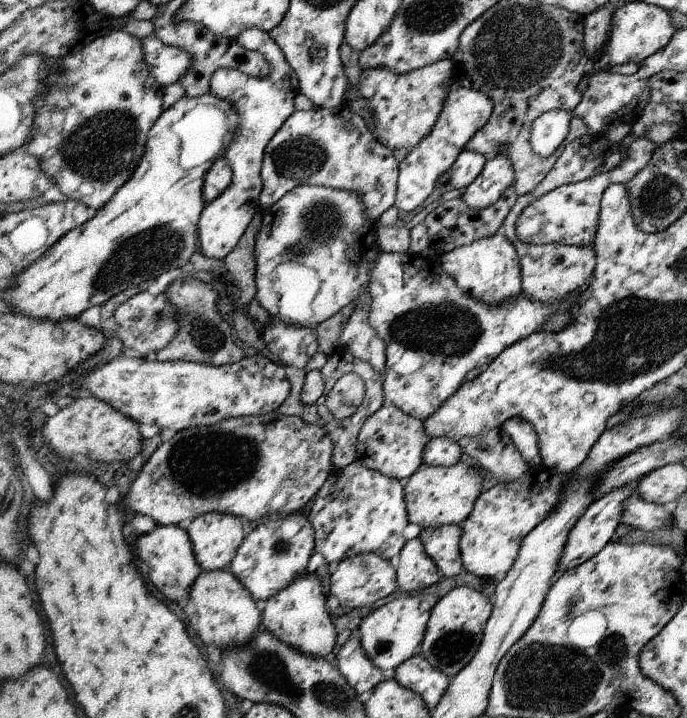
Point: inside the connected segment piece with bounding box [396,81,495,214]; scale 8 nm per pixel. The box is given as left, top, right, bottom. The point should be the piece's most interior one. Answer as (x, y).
(466, 111)

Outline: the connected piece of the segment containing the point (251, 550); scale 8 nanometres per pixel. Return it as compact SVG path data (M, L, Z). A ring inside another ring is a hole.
M304 514L275 516L252 525L246 540L239 546L234 560L226 570L230 570L251 591L256 602L258 600L266 602L286 589L300 575L308 572L306 566L314 550L314 533L314 527L310 526L310 520Z

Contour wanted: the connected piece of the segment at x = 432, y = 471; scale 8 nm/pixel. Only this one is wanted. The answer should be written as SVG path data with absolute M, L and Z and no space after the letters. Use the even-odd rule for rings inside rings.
M457 462L449 467L423 464L405 483L408 486L408 518L422 529L442 525L461 526L470 516L475 502L482 494L484 480L480 473L472 462Z

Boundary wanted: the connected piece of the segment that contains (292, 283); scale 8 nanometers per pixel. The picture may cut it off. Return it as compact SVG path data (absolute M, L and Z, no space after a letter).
M300 185L262 212L263 220L255 242L255 298L274 319L285 323L314 327L322 324L360 294L369 290L371 270L379 248L377 223L365 210L361 198L346 189L320 185Z

